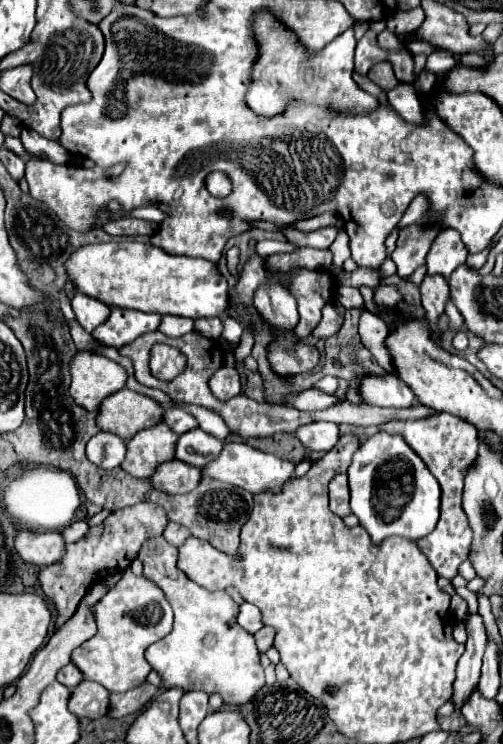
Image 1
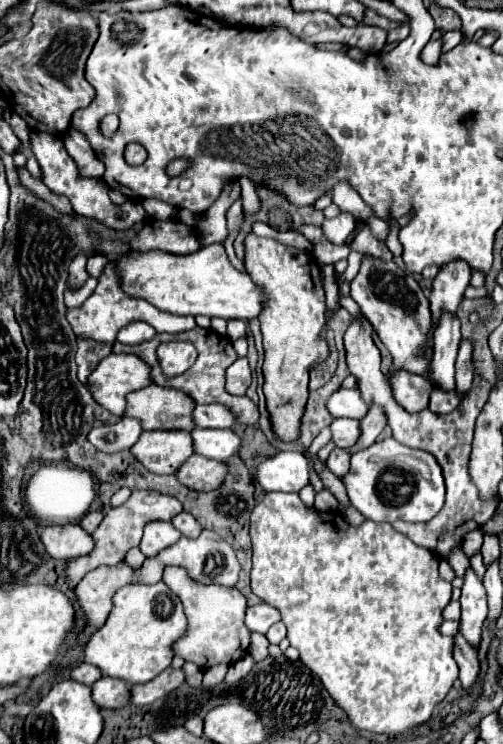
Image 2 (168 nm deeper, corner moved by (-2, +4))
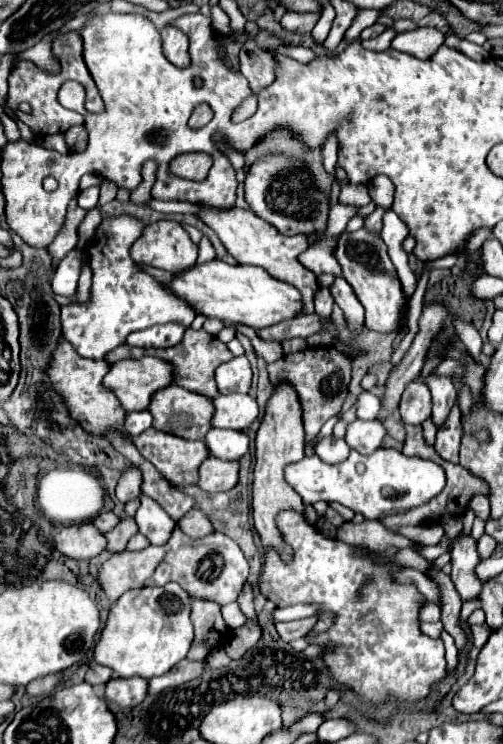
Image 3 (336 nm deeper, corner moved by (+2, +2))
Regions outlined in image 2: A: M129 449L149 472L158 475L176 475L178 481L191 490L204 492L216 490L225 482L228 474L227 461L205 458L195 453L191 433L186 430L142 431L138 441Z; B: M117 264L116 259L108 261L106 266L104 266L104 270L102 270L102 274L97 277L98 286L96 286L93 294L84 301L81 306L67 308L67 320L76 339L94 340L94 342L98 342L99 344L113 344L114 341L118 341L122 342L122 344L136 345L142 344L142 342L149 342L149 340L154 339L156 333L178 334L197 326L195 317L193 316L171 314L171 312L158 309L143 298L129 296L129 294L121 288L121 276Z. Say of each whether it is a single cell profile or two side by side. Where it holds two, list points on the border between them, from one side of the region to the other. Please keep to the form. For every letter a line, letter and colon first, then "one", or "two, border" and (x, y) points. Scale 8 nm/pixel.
A: two, border (194, 452), (180, 466), (176, 474)
B: two, border (157, 332), (145, 321), (133, 321), (125, 325), (117, 333), (116, 340)

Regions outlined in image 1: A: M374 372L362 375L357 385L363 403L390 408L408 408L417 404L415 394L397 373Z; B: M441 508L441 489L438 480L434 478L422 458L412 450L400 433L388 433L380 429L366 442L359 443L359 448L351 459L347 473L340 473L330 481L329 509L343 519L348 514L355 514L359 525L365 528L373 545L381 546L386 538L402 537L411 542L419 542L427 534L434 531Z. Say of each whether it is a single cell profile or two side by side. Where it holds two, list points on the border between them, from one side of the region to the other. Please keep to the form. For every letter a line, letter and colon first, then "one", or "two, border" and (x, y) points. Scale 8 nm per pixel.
A: one
B: two, border (347, 473), (348, 504), (351, 512)

